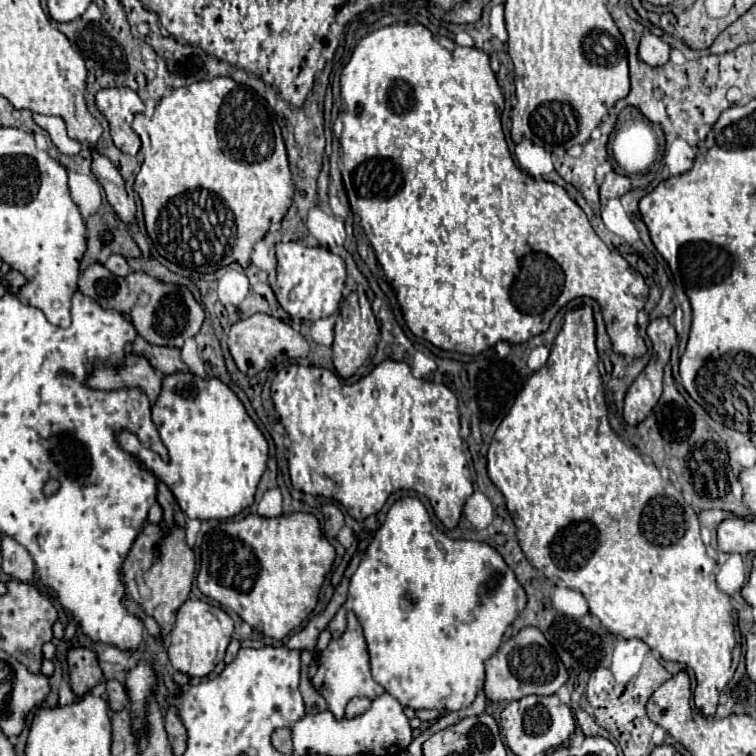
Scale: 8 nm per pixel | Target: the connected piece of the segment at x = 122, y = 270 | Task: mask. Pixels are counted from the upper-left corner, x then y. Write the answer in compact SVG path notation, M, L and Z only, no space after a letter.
M112 254L108 260L106 260L106 264L104 264L112 274L116 274L116 276L126 276L128 272L130 272L130 268L128 268L128 264L126 264L126 258L122 256L122 254Z

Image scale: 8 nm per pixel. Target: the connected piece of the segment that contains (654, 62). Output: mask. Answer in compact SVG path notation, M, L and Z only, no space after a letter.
M644 34L640 40L640 48L638 48L640 58L648 64L648 66L664 66L668 62L668 54L670 54L670 46L666 42L662 42L658 36L654 34Z

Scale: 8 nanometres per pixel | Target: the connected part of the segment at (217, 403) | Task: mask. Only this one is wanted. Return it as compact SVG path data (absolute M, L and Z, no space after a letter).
M174 372L166 376L162 380L162 392L152 406L152 420L164 446L168 448L168 462L164 462L154 450L144 450L138 436L128 430L120 430L116 434L116 440L122 450L132 454L138 462L142 462L144 468L148 468L172 490L178 506L188 518L226 520L240 514L246 506L254 502L256 486L262 472L266 470L268 442L260 428L254 424L254 420L248 416L244 404L220 378L212 376L210 380L204 380L190 372Z

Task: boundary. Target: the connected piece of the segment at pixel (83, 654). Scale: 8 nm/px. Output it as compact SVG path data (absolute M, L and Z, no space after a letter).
M74 646L68 650L68 670L70 670L70 686L78 698L90 692L102 678L96 654L90 648L82 646Z

